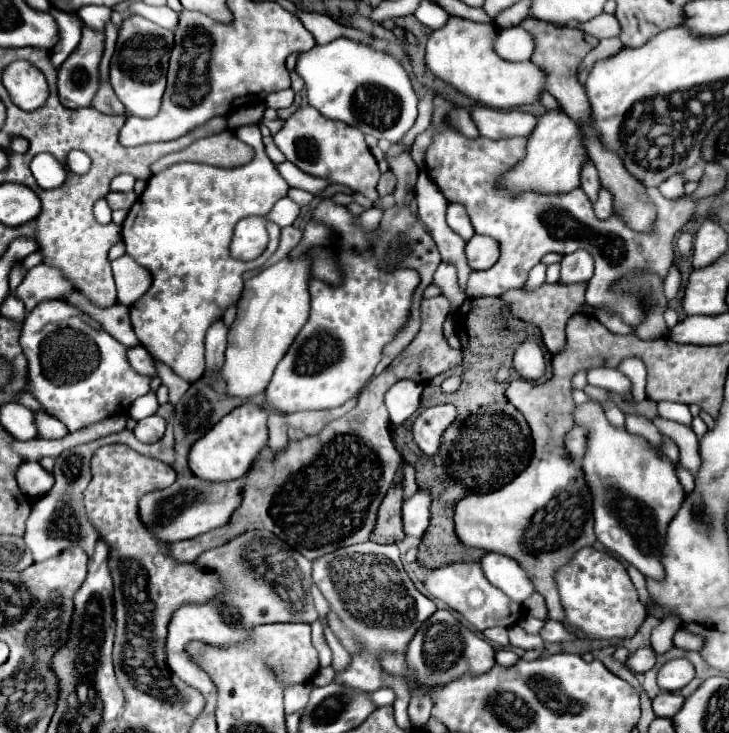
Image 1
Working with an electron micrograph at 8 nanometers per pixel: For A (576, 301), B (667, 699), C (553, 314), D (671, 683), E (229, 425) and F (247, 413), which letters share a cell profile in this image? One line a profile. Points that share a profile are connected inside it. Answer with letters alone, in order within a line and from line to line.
A C
B
D
E F

